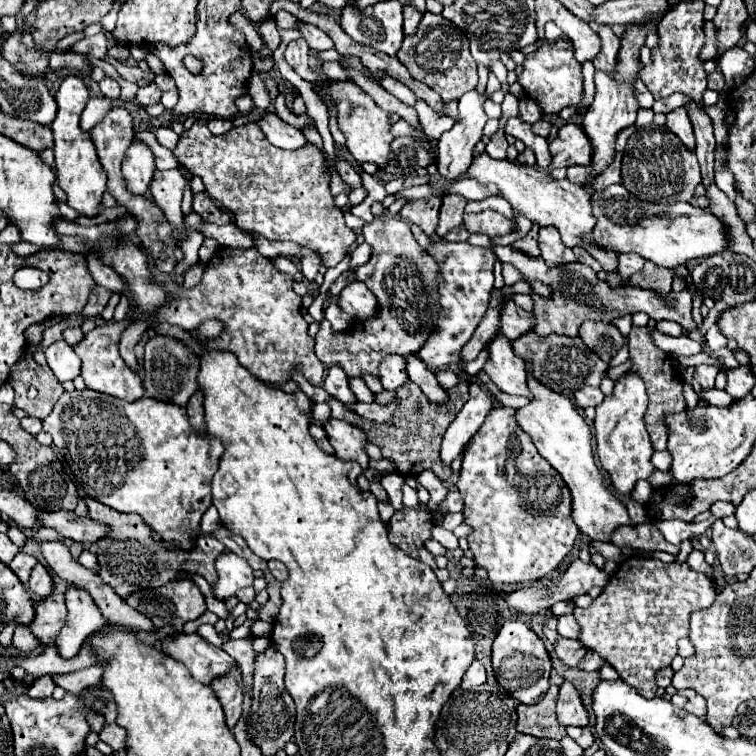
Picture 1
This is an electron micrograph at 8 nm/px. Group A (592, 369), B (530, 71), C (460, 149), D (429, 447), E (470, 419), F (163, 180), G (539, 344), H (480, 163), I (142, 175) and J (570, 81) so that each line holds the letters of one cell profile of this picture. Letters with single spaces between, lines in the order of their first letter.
A G
B J
C
D
E
F
H
I

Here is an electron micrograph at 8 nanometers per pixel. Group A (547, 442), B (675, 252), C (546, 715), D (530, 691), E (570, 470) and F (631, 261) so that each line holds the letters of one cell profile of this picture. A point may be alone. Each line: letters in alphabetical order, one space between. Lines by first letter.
A E
B
C
D
F

